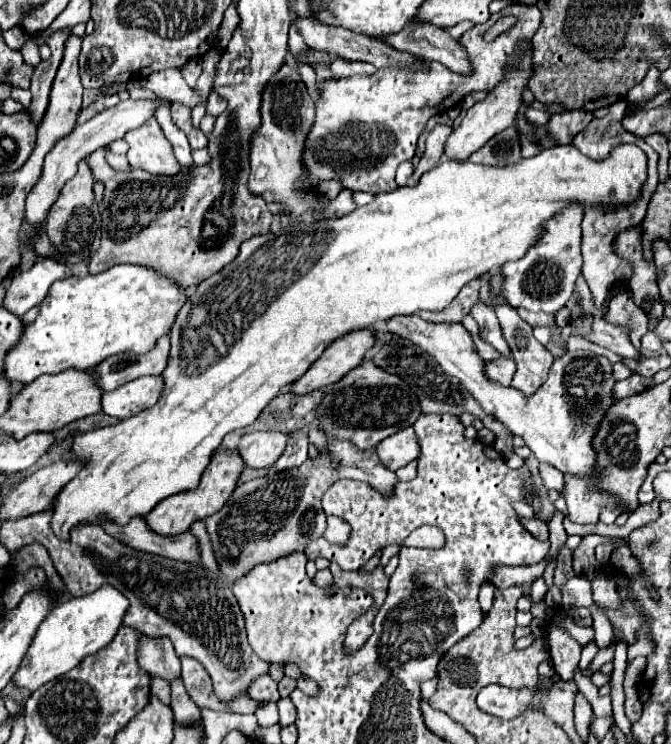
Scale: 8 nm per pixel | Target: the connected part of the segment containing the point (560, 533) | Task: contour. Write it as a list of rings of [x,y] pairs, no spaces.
[[[556,510],[553,516],[554,517],[548,523],[548,528],[550,532],[550,549],[548,552],[549,555],[554,554],[558,550],[560,550],[560,548],[565,545],[568,538],[568,535],[563,526],[565,515],[561,511]]]

